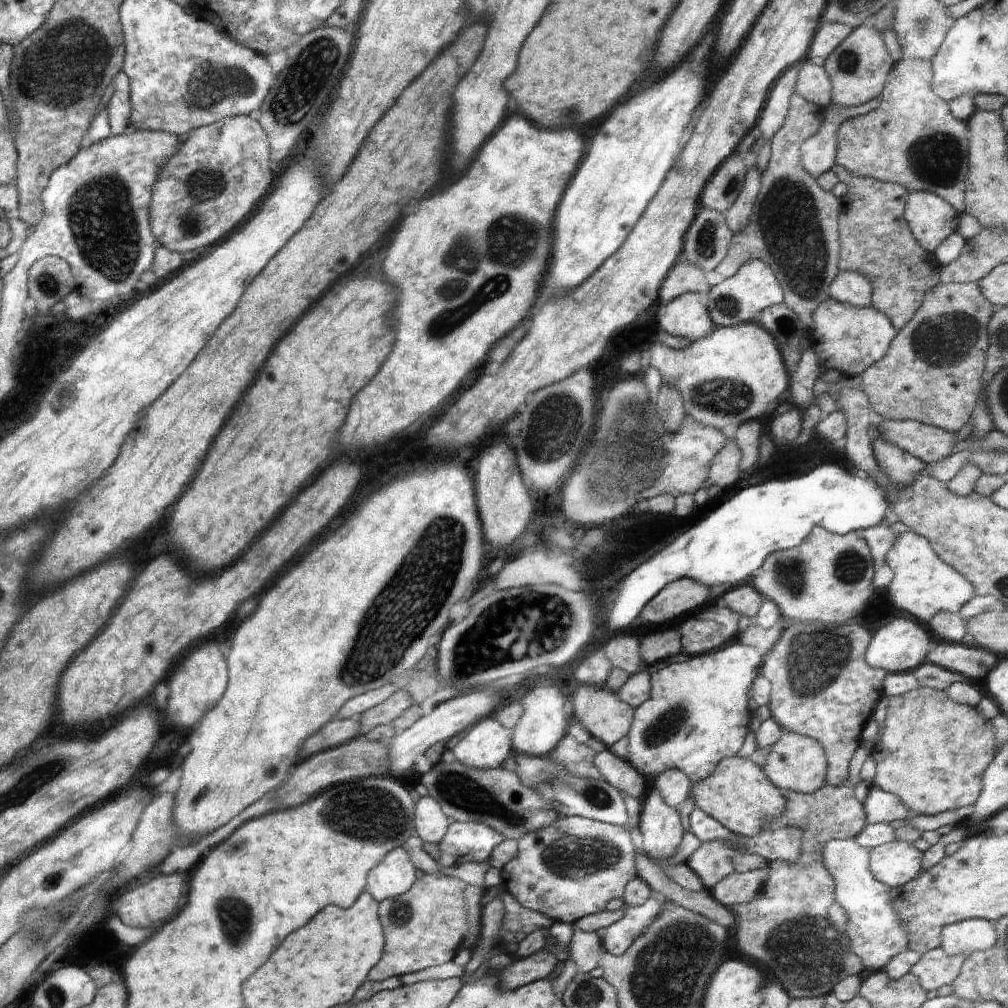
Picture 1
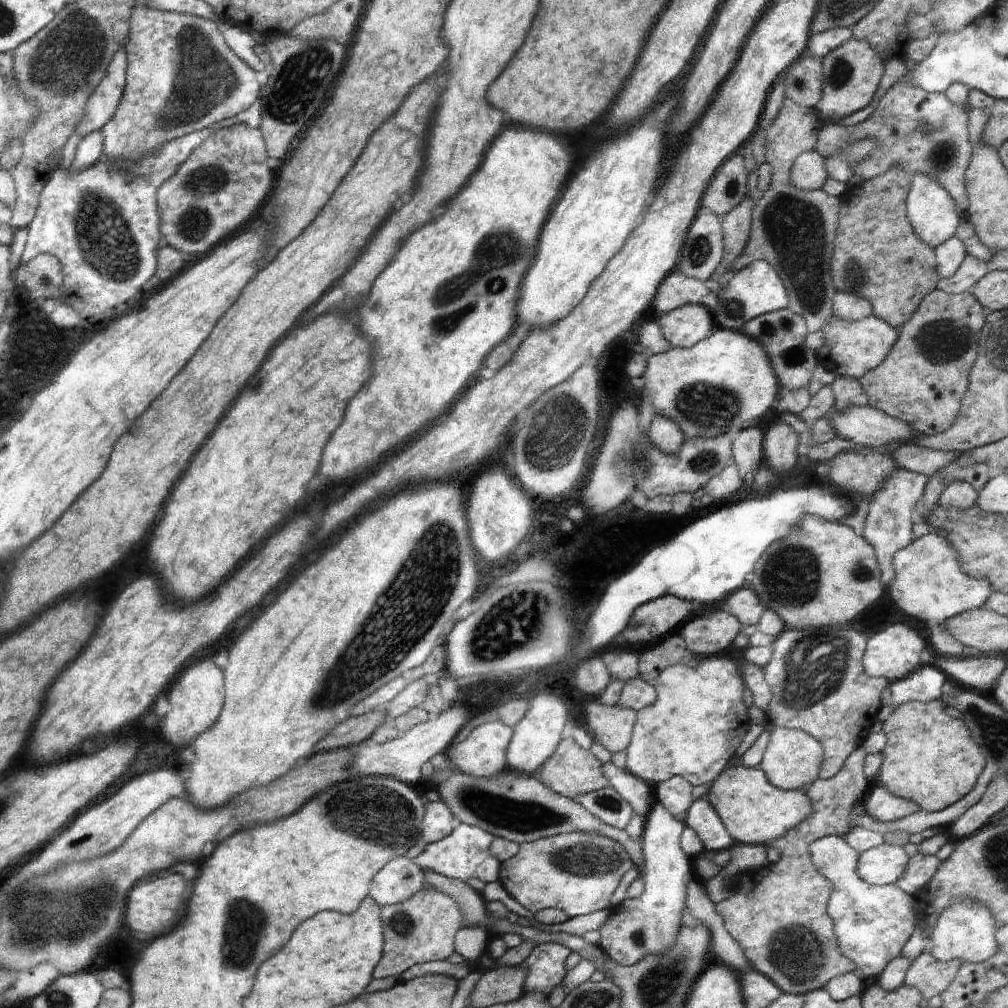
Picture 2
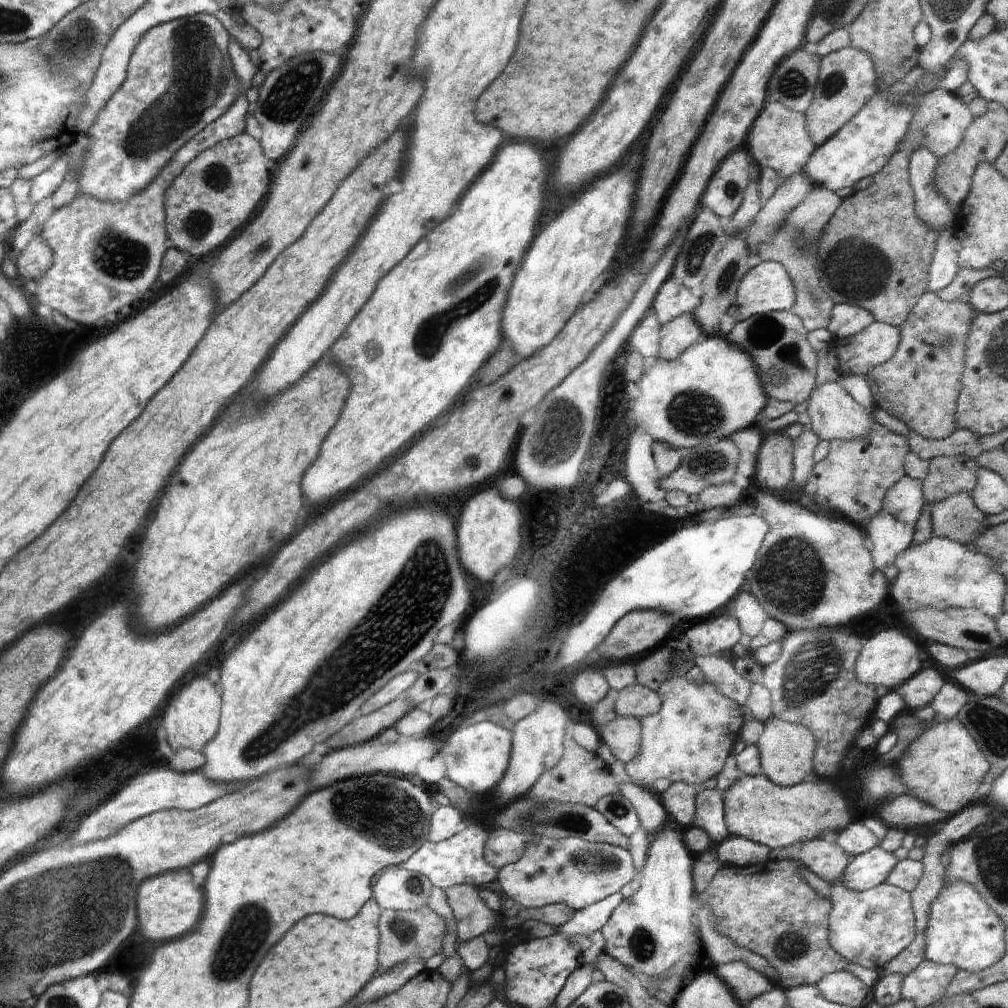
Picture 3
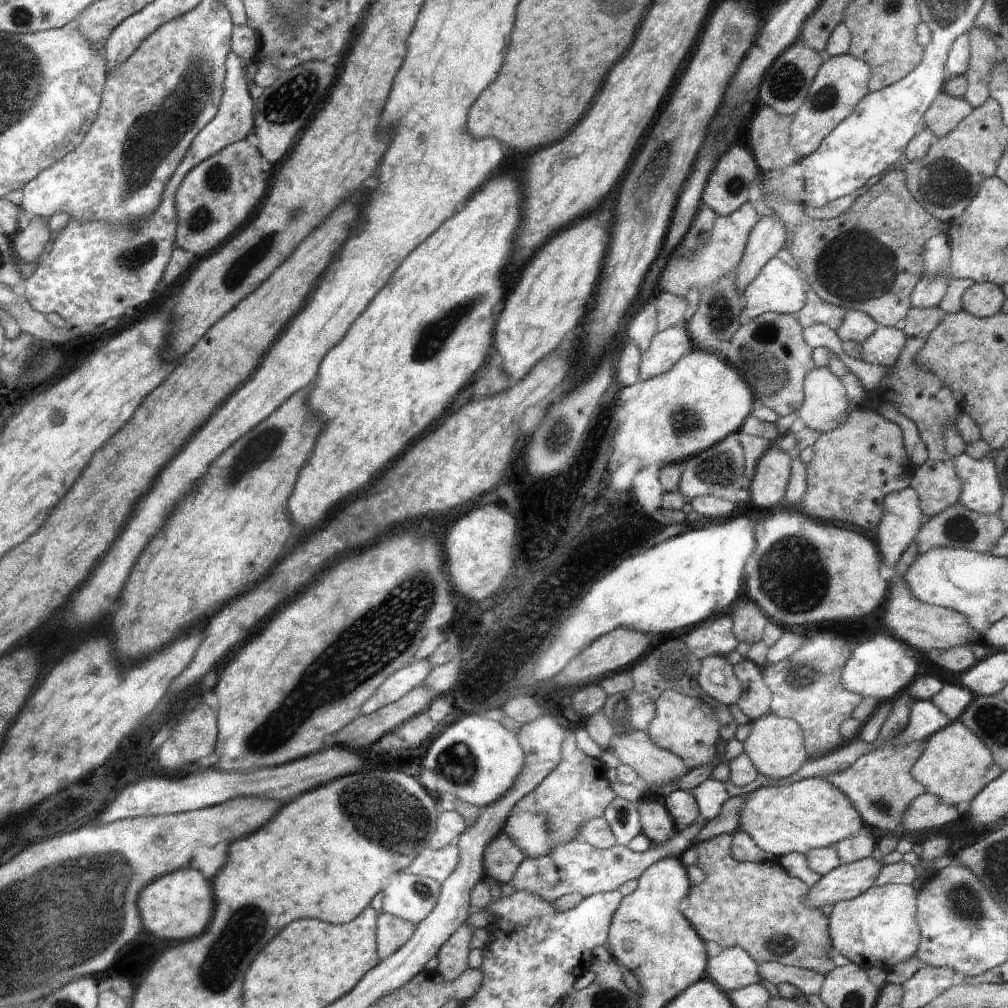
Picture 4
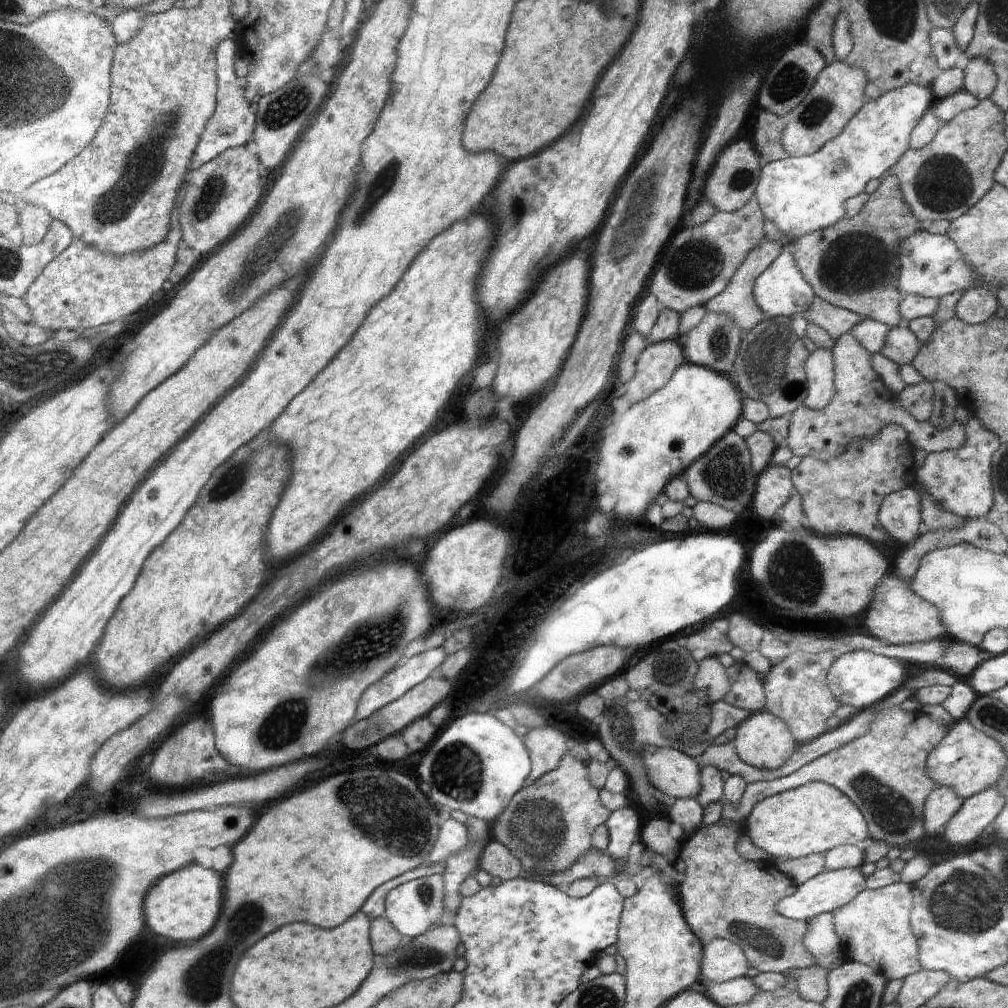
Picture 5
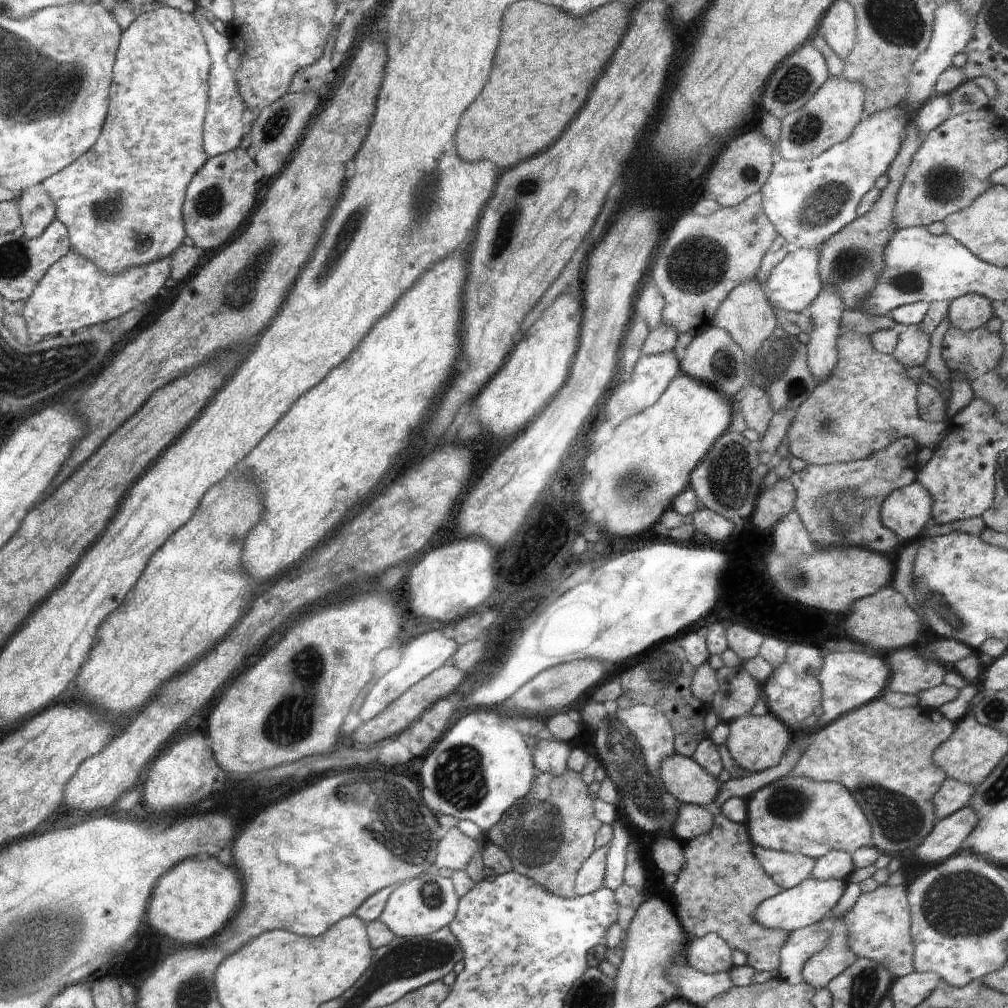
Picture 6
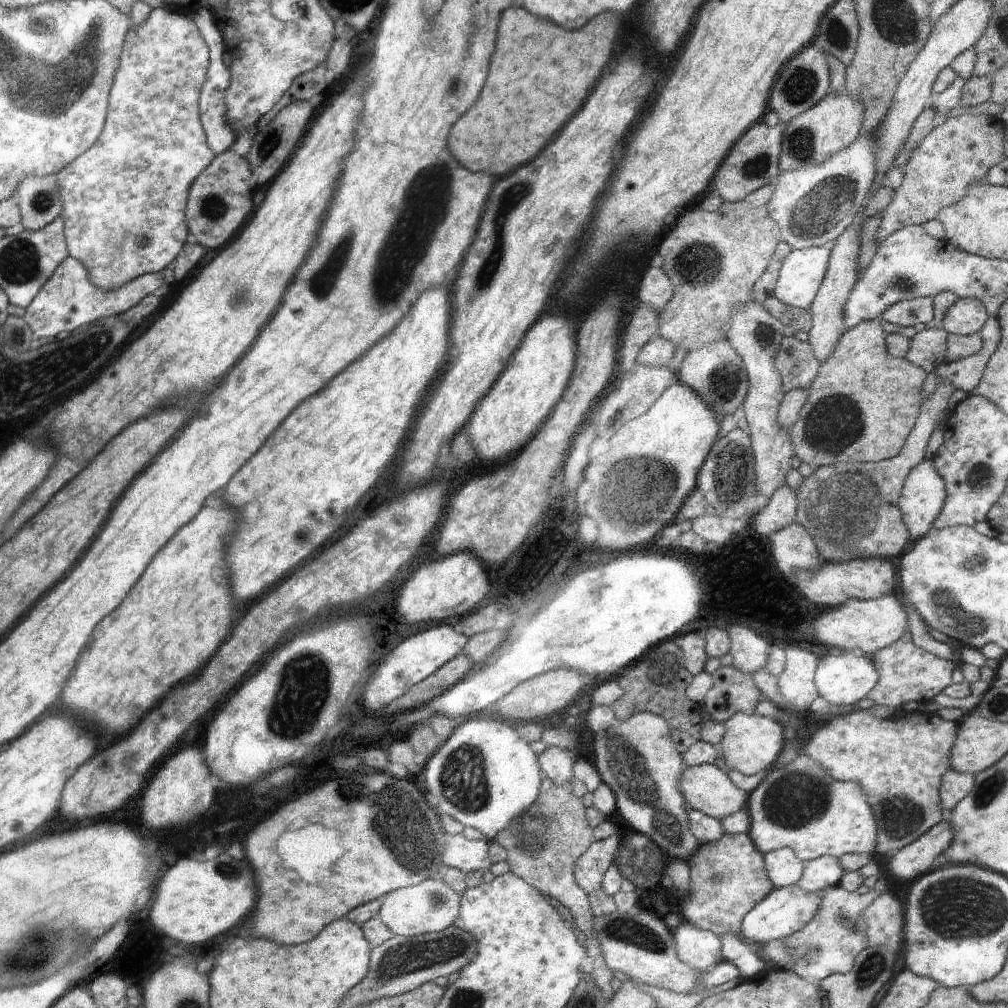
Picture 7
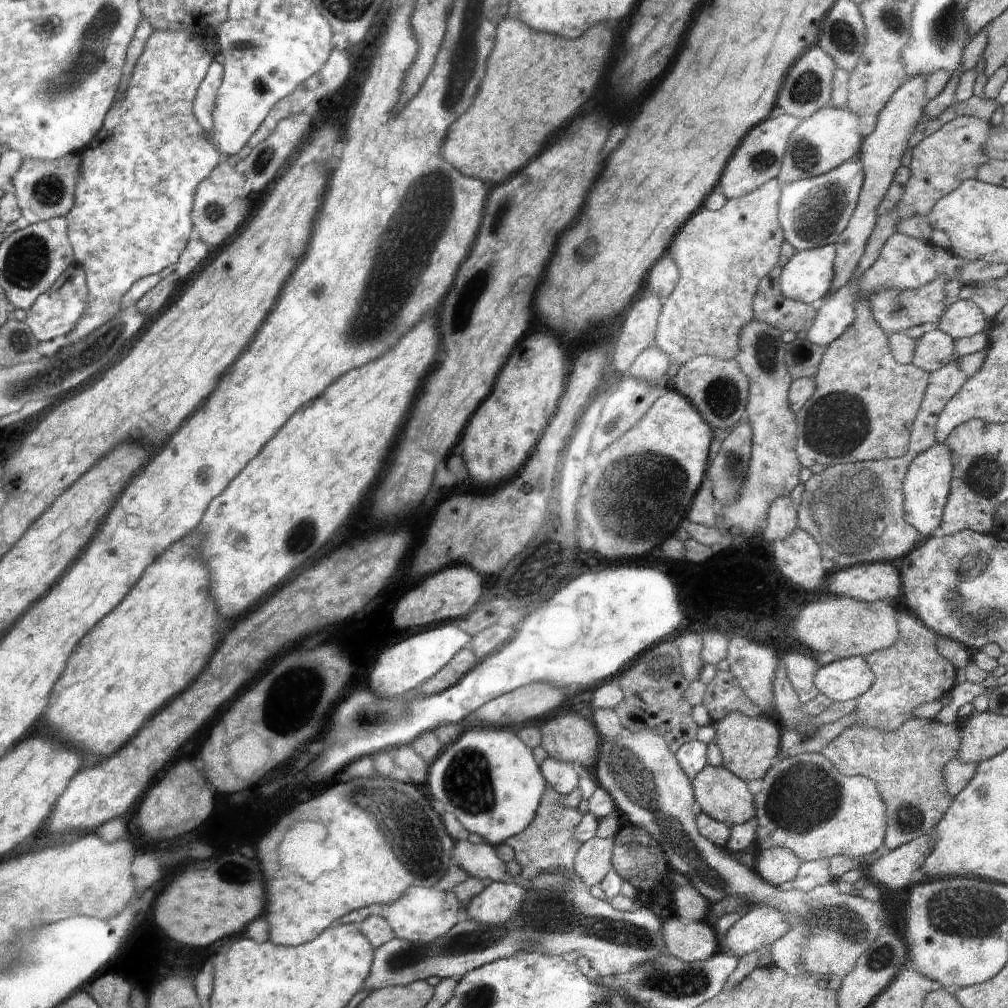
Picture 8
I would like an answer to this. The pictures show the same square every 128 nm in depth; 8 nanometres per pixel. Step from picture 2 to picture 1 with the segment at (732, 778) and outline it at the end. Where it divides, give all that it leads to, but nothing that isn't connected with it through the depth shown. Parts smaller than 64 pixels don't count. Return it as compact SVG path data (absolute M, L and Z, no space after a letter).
M739 754L726 758L710 777L694 784L689 796L694 797L696 806L718 820L728 831L748 838L758 836L766 828L770 818L781 818L789 808L785 792L774 786L753 759Z

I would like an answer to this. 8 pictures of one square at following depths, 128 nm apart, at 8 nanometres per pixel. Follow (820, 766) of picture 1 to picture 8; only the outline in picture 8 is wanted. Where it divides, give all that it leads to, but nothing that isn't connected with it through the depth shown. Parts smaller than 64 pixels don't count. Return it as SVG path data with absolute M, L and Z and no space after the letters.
M736 711L731 712L721 721L713 723L711 734L722 752L722 766L743 780L756 780L768 773L780 748L780 728L772 720L772 716L764 714L749 717Z

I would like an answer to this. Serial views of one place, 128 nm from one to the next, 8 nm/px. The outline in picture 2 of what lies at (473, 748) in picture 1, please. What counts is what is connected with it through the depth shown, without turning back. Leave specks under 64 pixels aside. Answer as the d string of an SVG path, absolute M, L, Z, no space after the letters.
M499 720L495 722L485 722L481 726L476 726L469 736L450 746L448 750L448 760L454 760L454 764L460 771L470 773L475 777L490 777L507 768L508 746L512 740L512 728L508 728L505 723Z

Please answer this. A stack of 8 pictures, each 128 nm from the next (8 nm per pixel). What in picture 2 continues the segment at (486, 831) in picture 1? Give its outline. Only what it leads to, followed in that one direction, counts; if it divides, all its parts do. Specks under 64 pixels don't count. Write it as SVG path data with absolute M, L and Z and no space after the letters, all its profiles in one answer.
M460 823L448 837L428 843L424 852L413 861L422 870L430 869L448 878L463 880L465 883L468 878L480 878L488 884L498 880L500 868L499 860L489 851L491 841L492 836L485 830Z

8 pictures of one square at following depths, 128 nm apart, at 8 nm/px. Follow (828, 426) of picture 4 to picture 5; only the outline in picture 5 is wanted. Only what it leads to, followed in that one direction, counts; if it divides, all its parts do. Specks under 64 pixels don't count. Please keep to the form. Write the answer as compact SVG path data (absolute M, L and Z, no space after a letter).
M817 347L805 360L804 371L809 393L803 405L810 410L826 408L834 396L834 354L832 350Z

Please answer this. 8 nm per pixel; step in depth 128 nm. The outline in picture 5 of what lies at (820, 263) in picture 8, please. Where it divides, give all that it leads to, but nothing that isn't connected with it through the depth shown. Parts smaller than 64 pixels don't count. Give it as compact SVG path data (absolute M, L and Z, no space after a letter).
M787 243L777 261L760 275L754 286L754 297L757 305L770 318L779 316L792 318L793 314L804 316L809 312L816 300L816 292L812 288L812 284L802 275L800 266L796 262L796 248L793 245Z

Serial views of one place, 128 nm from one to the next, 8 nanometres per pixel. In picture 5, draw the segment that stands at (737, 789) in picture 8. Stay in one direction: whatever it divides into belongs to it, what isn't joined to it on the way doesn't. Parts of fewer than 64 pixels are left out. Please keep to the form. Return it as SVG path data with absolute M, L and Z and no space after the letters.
M646 746L642 764L655 790L672 798L698 798L702 790L700 766L694 757L674 748Z

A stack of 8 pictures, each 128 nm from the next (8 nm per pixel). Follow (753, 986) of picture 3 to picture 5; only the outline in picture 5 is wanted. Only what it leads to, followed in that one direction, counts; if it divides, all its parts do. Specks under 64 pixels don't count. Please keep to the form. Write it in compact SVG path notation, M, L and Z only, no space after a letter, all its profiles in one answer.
M715 939L706 946L702 971L708 982L726 983L745 977L749 966L745 952L737 943L727 939Z

